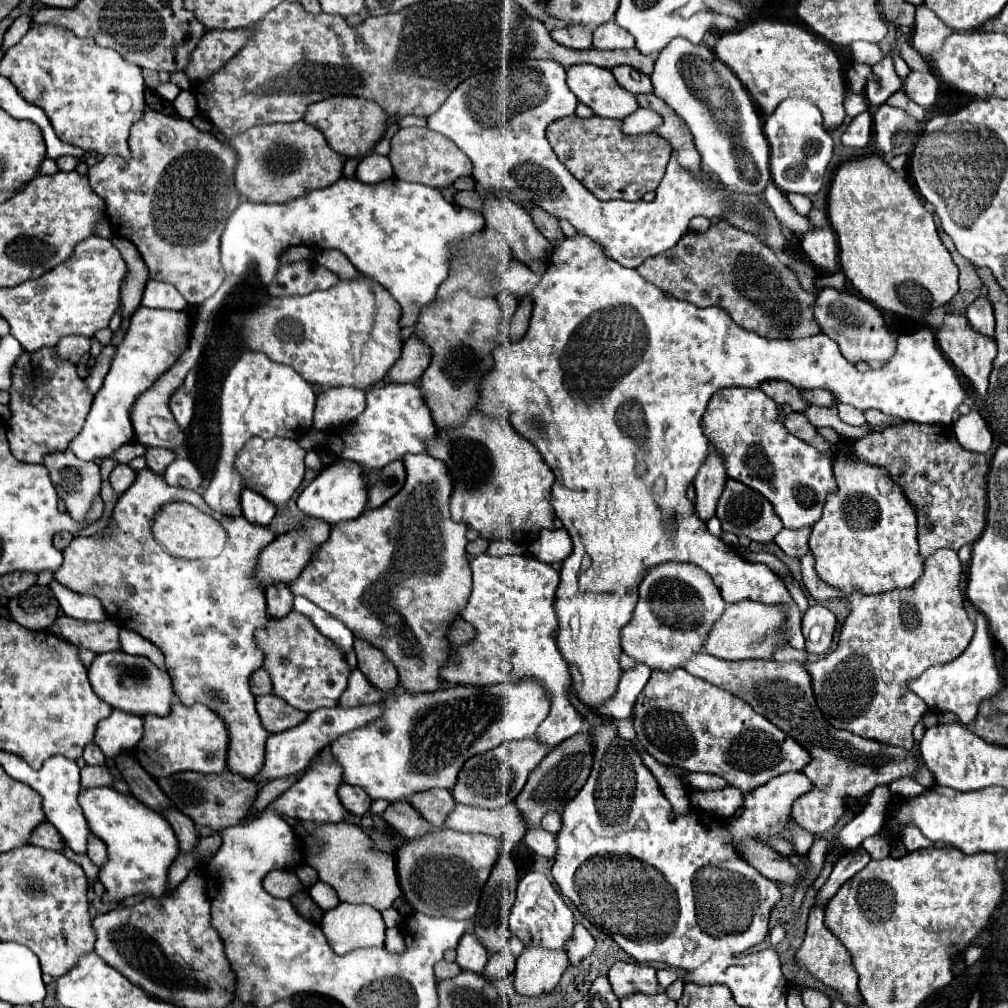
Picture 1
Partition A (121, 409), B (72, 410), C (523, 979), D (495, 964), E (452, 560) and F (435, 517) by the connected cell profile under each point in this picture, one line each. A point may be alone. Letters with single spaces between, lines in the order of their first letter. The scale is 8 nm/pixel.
A
B
C
D
E F

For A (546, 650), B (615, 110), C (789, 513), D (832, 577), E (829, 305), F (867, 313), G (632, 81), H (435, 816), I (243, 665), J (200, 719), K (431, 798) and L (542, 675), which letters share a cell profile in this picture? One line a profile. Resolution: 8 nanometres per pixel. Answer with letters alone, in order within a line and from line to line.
A L
B
C
D
E F
G
H K
I
J

